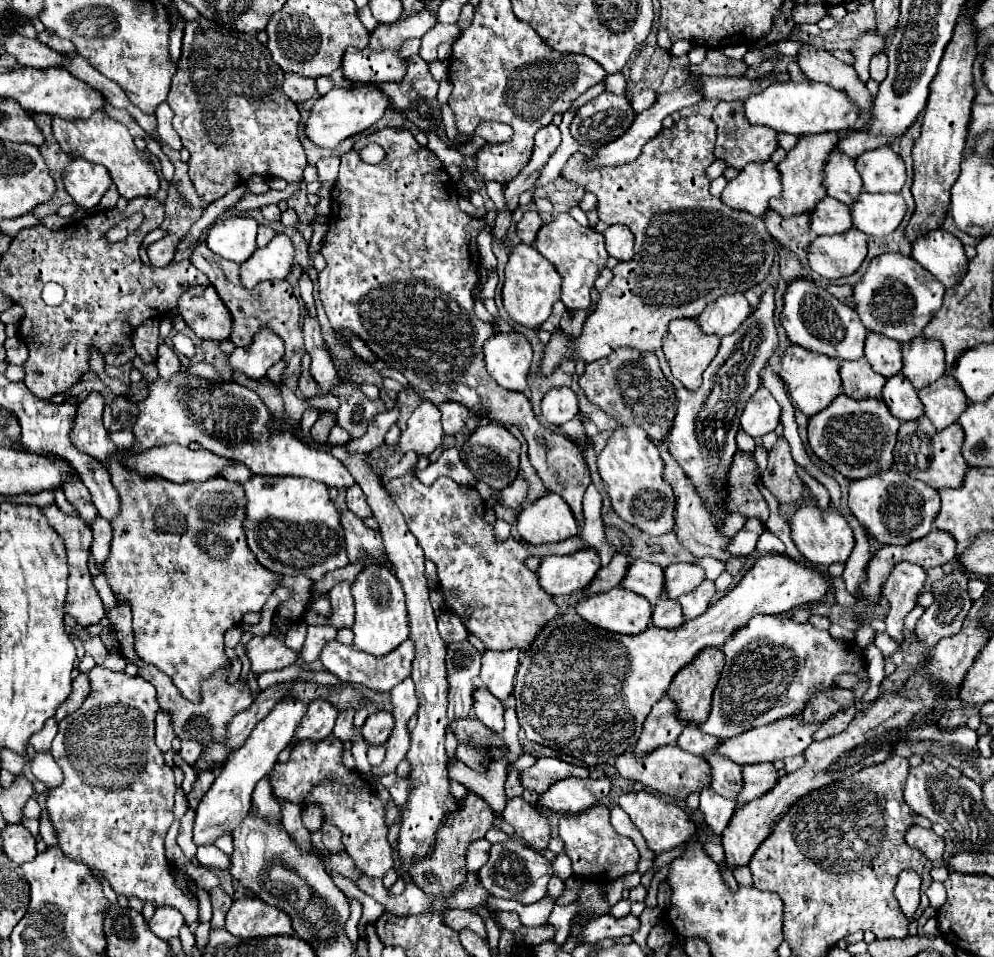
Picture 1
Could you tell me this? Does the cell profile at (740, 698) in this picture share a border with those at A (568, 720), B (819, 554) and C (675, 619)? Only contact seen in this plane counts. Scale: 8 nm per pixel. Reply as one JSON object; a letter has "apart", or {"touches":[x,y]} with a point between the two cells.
{"A":{"touches":[748,622]},"B":"apart","C":"apart"}

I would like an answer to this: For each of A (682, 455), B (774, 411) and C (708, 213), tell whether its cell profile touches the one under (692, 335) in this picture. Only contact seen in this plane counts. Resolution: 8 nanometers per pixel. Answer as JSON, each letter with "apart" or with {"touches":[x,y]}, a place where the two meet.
{"A":{"touches":[704,370]},"B":"apart","C":{"touches":[670,322]}}

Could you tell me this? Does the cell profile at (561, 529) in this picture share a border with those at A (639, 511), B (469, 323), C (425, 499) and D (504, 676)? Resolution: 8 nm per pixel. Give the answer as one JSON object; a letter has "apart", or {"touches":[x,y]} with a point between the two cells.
{"A":"apart","B":{"touches":[567,504]},"C":{"touches":[550,542]},"D":"apart"}

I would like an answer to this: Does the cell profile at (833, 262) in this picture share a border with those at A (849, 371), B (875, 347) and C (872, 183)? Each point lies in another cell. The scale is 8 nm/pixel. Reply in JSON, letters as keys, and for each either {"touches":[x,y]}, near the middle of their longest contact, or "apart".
{"A":"apart","B":"apart","C":"apart"}

